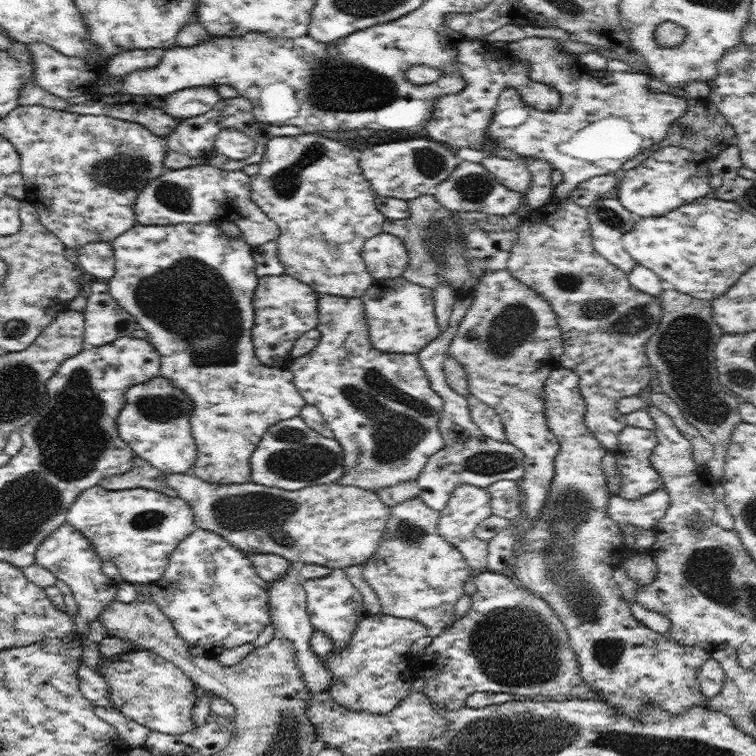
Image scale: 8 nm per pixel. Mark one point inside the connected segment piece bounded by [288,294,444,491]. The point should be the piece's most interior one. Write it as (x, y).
(380, 406)

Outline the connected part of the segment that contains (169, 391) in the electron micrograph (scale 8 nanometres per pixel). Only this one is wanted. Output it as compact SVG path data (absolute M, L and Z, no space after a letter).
M162 376L151 378L146 382L131 386L125 396L124 408L117 419L117 429L122 440L125 440L134 451L135 456L142 458L160 473L180 474L193 469L197 458L197 444L191 433L190 415L193 411L193 400L172 381Z

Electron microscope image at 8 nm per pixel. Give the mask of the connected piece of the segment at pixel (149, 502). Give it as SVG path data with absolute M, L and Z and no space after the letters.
M96 485L76 498L66 522L88 538L102 562L116 563L124 582L148 585L164 574L172 551L196 530L192 509L183 498L168 497L156 490L106 490Z

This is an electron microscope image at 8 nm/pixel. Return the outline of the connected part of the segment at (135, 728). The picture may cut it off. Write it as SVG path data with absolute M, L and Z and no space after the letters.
M95 707L95 713L108 721L109 724L116 728L118 734L124 739L132 749L143 746L143 742L148 738L151 730L134 722L129 716L122 714L116 709L109 709L104 707Z

